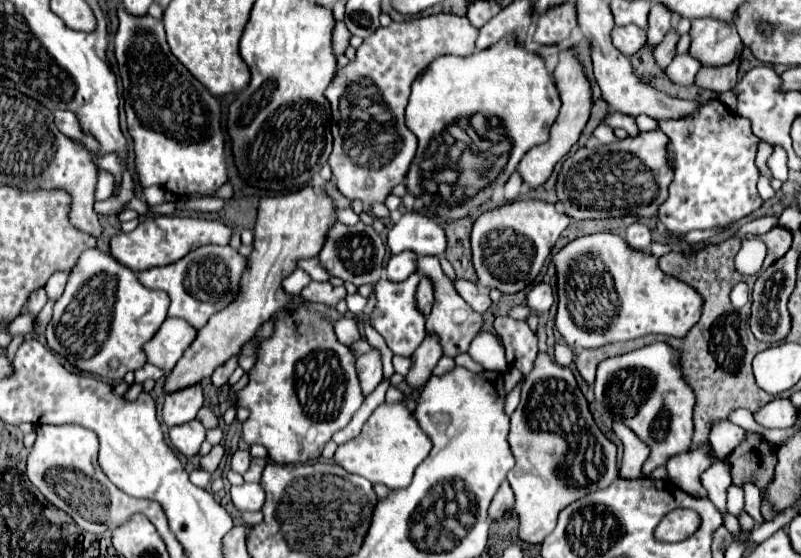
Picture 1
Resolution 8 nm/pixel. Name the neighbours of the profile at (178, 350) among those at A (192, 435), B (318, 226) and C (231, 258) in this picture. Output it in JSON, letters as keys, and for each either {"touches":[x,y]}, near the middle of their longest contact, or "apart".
{"A":"apart","B":{"touches":[185,351]},"C":{"touches":[185,320]}}

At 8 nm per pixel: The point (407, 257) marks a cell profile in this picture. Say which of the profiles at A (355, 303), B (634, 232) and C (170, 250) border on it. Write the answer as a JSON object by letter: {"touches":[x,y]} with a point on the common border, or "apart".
{"A":"apart","B":"apart","C":"apart"}

